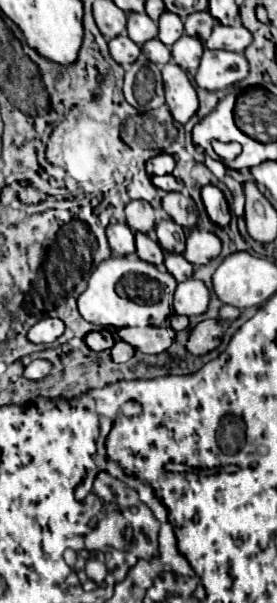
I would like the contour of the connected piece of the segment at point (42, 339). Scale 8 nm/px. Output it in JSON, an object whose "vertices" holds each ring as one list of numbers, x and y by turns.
{"vertices":[[44,318,30,328,28,340,34,344,52,344,56,338,62,336,62,332,64,322,60,318]]}

